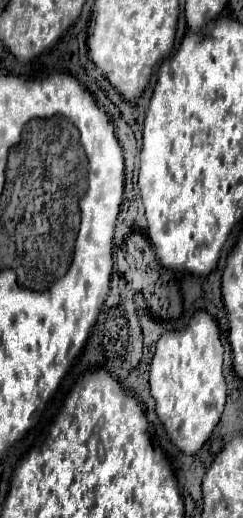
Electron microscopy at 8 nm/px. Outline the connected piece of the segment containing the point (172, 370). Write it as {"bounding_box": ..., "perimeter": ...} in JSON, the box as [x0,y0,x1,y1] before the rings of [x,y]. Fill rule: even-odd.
{"bounding_box":[149,311,227,455],"perimeter":[[[195,311],[185,329],[159,337],[149,367],[149,385],[157,403],[157,417],[165,425],[169,439],[183,453],[195,455],[219,423],[227,397],[219,327],[207,311]]]}

